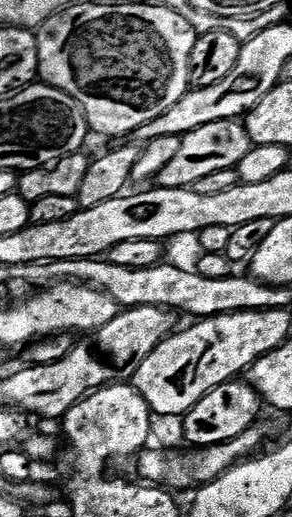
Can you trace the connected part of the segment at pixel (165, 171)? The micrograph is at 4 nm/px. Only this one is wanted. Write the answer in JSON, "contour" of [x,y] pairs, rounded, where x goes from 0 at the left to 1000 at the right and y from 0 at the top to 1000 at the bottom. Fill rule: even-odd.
{"contour":[[[791,228],[788,232],[733,232],[733,240],[692,240],[692,248],[664,248],[664,255],[630,261],[610,279],[610,296],[541,333],[527,346],[534,360],[555,364],[654,364],[729,333],[805,329],[808,319],[856,294],[866,277],[849,261],[849,246],[832,234]]]}

